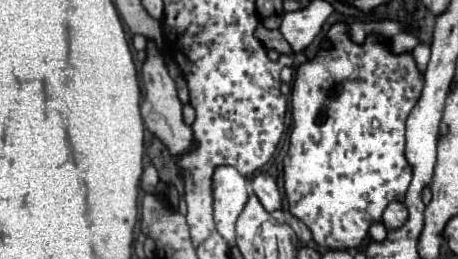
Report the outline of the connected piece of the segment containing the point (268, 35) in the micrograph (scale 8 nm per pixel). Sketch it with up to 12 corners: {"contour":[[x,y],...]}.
{"contour":[[259,24],[255,34],[267,48],[293,54],[279,30]]}

